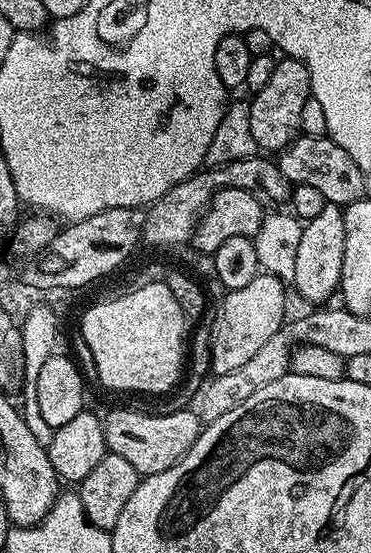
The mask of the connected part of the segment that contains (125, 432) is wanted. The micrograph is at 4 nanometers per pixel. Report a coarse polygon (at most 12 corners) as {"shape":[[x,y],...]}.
{"shape":[[122,408],[106,447],[139,477],[160,474],[196,442],[197,411]]}

